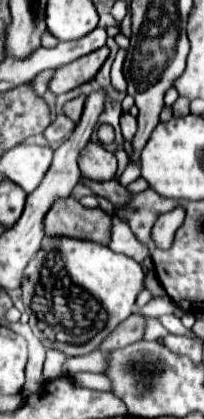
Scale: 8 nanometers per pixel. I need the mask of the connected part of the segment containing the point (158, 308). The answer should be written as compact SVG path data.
M165 294L165 296L159 296L159 298L153 298L147 306L143 306L139 312L141 314L147 314L147 318L157 318L161 314L173 314L175 310L175 302Z

